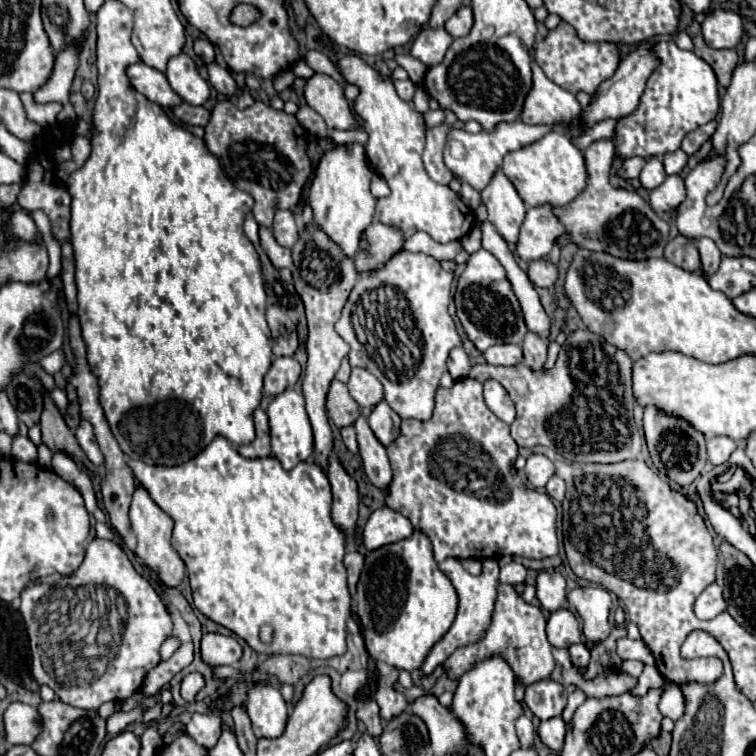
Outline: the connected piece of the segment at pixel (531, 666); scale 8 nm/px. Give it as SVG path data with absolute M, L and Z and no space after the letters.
M501 584L497 586L497 600L495 600L495 610L491 616L491 624L485 630L485 636L477 642L477 644L469 644L463 648L457 648L449 658L447 658L447 672L453 678L459 678L467 668L471 668L471 664L491 656L491 652L503 656L517 678L523 680L523 684L533 684L539 680L549 678L549 674L555 668L555 660L551 654L553 646L547 640L545 634L545 614L539 606L527 604L523 602L519 596L515 596L515 590L511 584Z

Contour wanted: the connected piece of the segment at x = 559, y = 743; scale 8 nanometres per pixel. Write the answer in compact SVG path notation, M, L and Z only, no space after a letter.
M555 716L551 720L545 720L541 722L537 734L541 738L541 742L545 746L549 746L553 752L559 752L563 748L563 736L565 736L567 728L565 728L565 722L561 716Z

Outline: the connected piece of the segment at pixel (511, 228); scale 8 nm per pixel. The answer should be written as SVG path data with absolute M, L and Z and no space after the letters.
M503 170L493 174L487 188L481 192L481 198L487 206L487 222L491 222L507 242L515 244L527 210L513 182L503 174Z

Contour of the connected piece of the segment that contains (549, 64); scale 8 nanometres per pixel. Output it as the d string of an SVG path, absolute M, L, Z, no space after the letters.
M563 20L557 28L549 30L539 44L535 44L535 62L541 66L545 76L573 94L587 92L593 96L599 84L615 74L619 66L619 56L621 46L617 42L585 42L577 36L575 28Z

